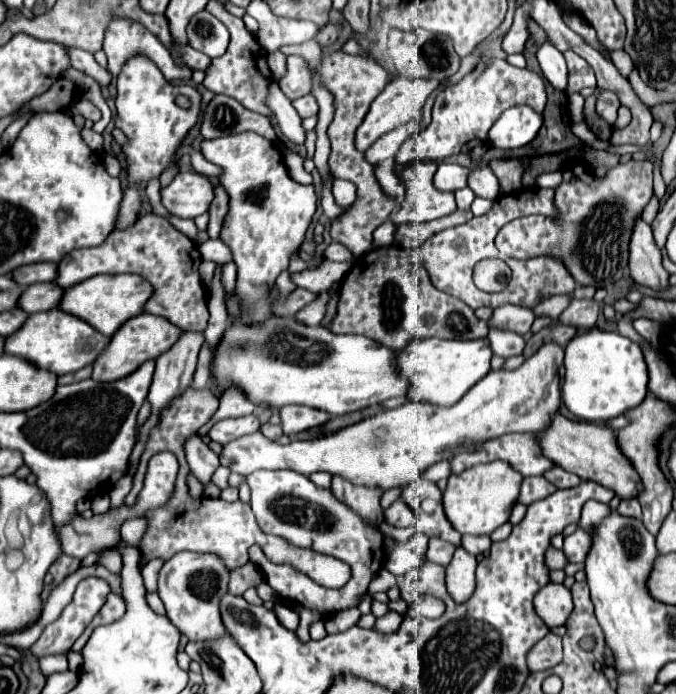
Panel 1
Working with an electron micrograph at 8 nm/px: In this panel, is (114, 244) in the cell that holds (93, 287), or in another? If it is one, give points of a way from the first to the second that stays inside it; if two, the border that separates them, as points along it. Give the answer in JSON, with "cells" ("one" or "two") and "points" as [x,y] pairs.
{"cells":"two","points":[[64,290],[67,287],[76,285],[78,282],[87,280],[93,275],[127,273],[143,277],[145,281],[150,283],[150,288],[153,290]]}

